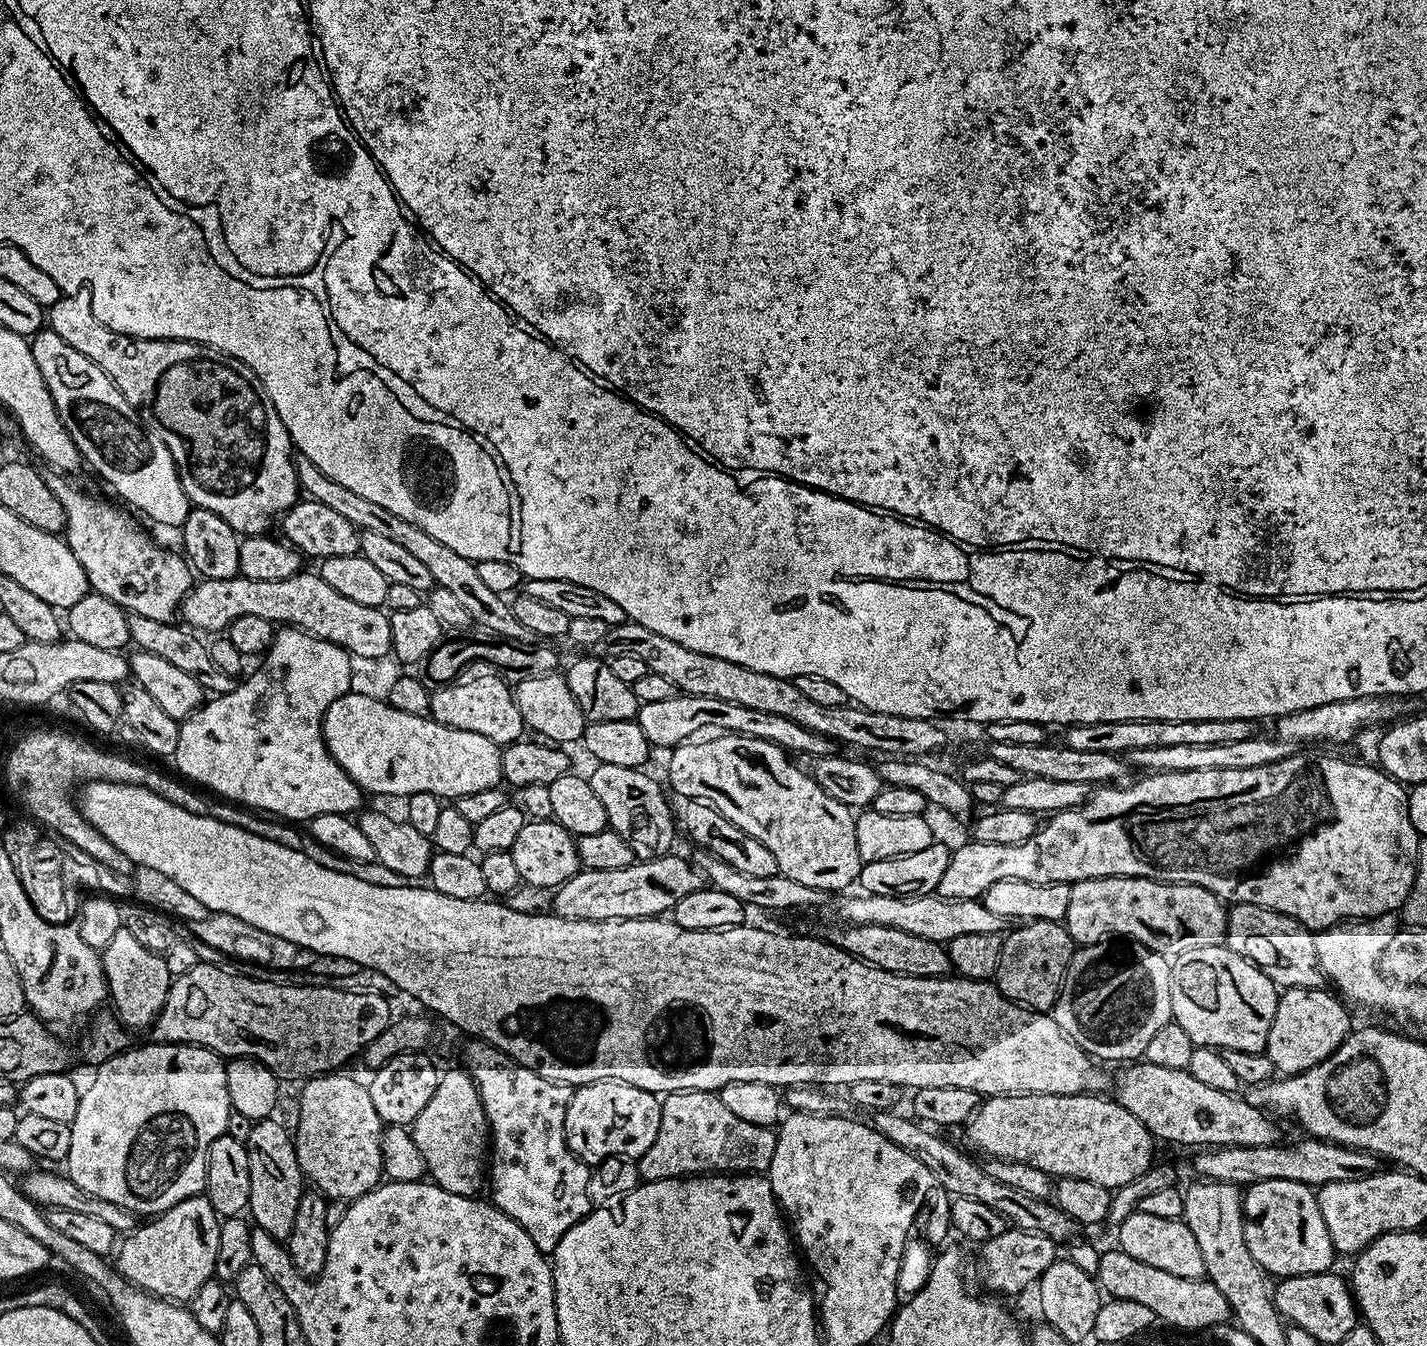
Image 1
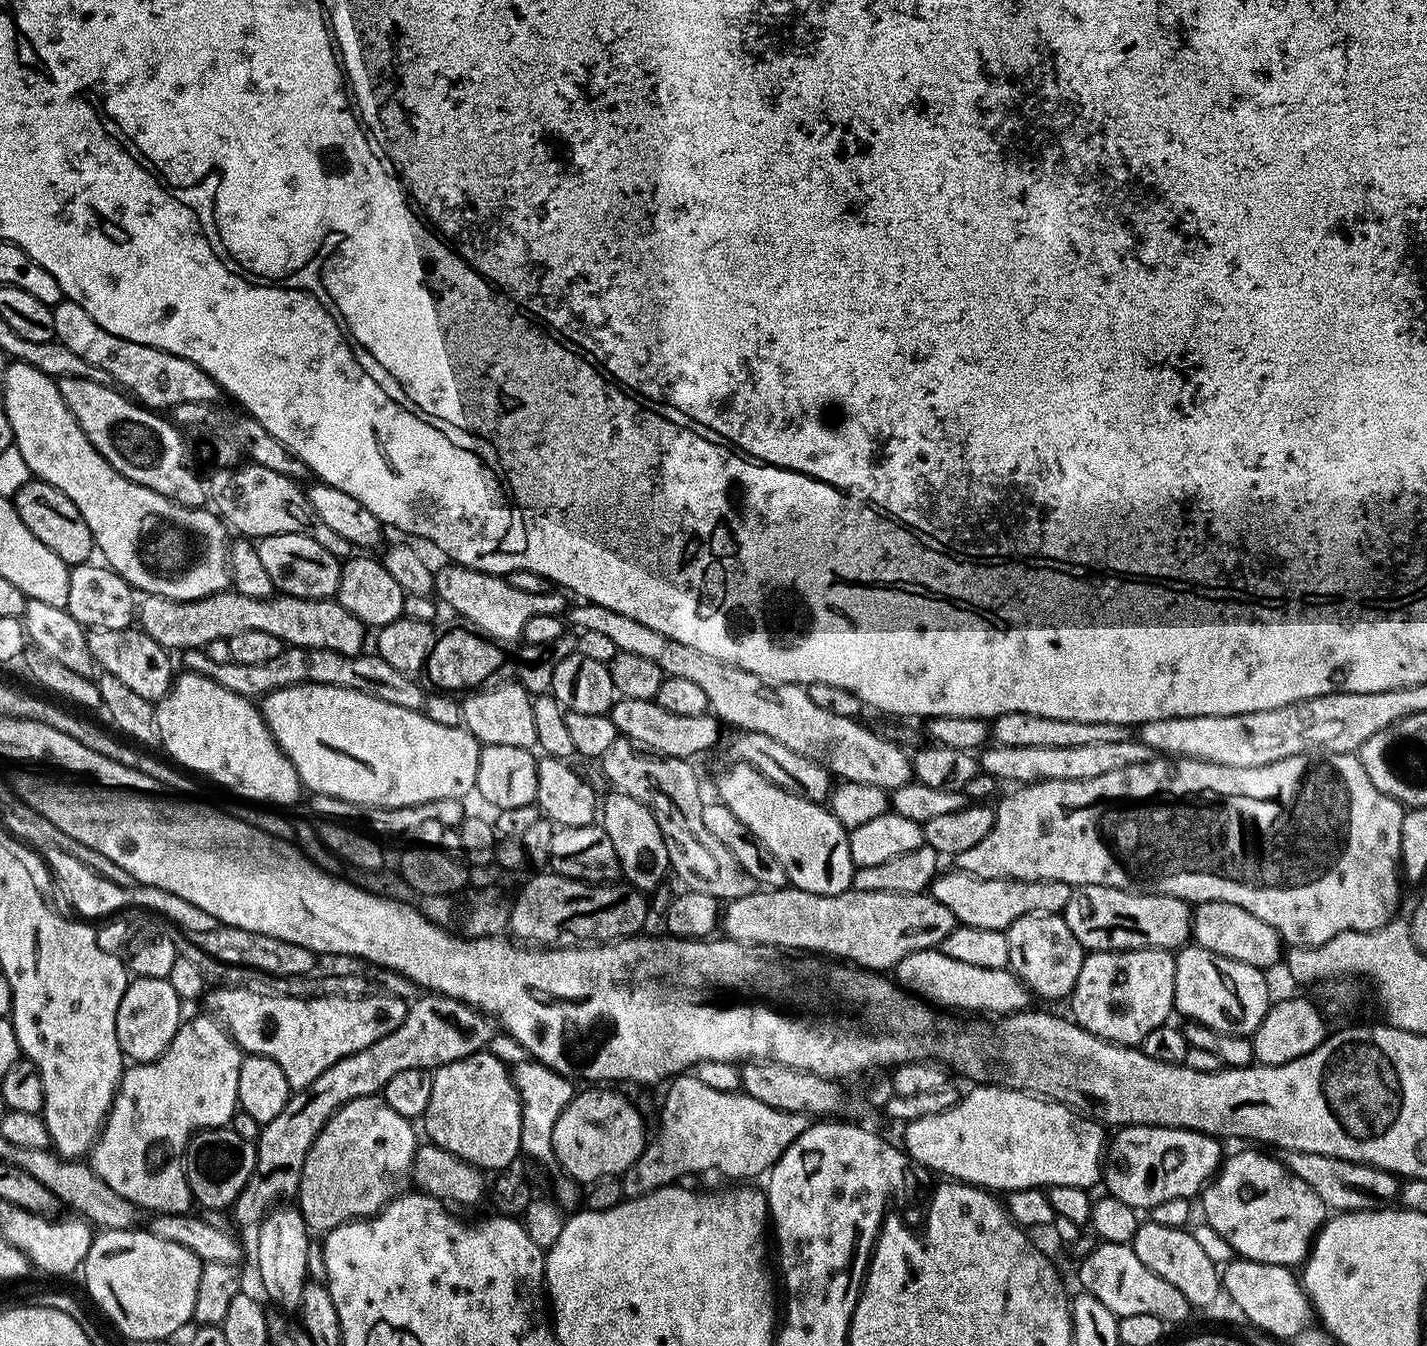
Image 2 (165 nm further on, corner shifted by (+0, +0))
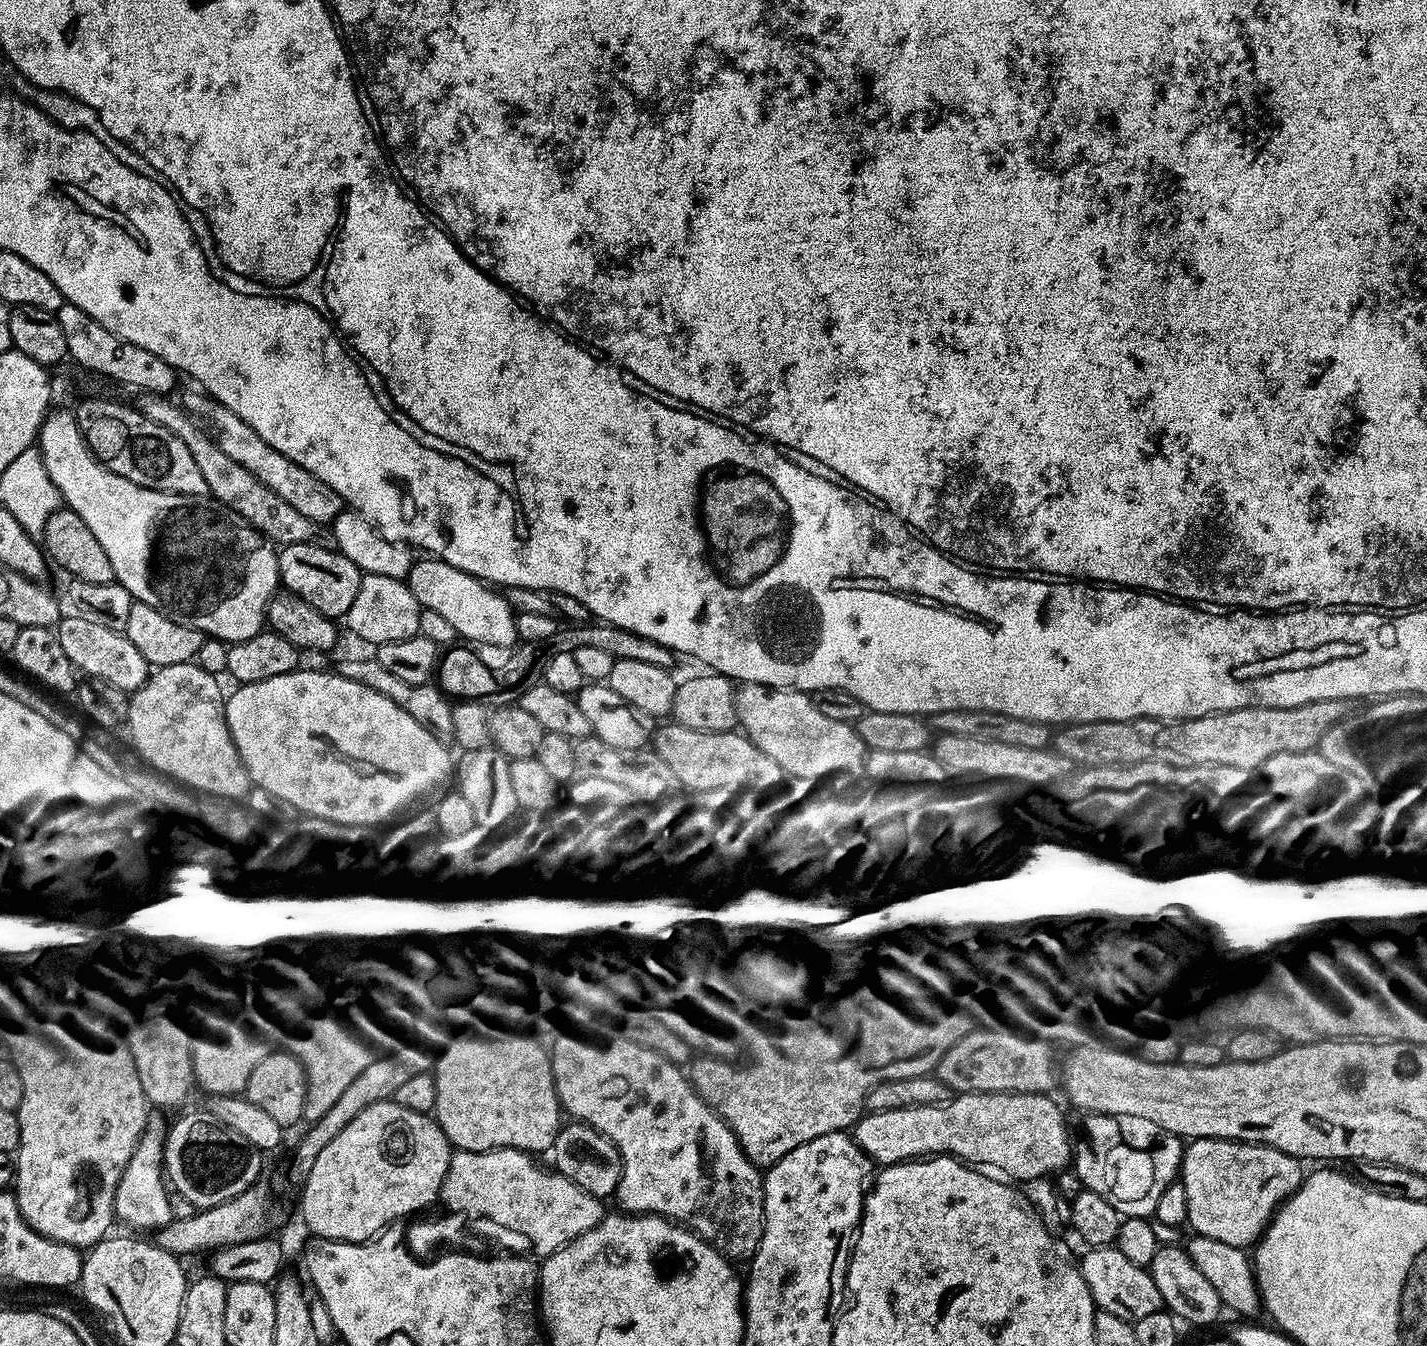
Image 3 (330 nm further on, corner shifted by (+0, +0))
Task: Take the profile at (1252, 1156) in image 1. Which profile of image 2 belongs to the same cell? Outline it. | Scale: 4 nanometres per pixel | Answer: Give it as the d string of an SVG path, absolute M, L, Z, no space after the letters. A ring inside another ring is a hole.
M1130 1124L1119 1129L1116 1137L1111 1137L1106 1148L1106 1159L1102 1164L1102 1184L1107 1195L1126 1202L1126 1206L1137 1210L1150 1210L1158 1202L1170 1202L1170 1198L1188 1200L1195 1197L1220 1170L1226 1152L1220 1149L1221 1141L1204 1132L1189 1128L1161 1128L1159 1124Z

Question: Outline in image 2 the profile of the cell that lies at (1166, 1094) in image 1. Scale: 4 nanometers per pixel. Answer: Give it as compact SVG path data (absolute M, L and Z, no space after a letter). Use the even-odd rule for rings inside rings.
M1281 1151L1278 1159L1295 1176L1302 1178L1302 1182L1306 1182L1306 1186L1310 1186L1310 1190L1314 1190L1318 1198L1322 1198L1325 1209L1336 1214L1375 1212L1382 1208L1391 1208L1402 1196L1401 1177L1394 1172L1387 1172L1385 1168L1375 1168L1373 1164L1359 1164L1353 1160L1309 1152Z

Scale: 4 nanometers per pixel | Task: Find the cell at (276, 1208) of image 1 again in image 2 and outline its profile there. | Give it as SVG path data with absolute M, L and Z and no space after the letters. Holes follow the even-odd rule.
M285 1202L272 1209L258 1225L256 1236L256 1272L264 1292L277 1304L279 1311L292 1314L302 1302L302 1290L309 1283L308 1235L310 1229L299 1207Z

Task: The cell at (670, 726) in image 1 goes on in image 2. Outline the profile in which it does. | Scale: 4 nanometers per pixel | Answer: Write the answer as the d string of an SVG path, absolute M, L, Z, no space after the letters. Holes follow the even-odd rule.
M617 699L610 713L617 733L625 740L633 740L655 752L667 756L683 756L693 758L708 752L720 740L721 721L711 714L689 718L683 714L670 714L670 710L662 710L655 700Z

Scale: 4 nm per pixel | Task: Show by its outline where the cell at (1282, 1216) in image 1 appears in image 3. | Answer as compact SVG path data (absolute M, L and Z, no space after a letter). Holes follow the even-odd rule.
M1193 1139L1185 1147L1184 1163L1180 1165L1179 1174L1186 1190L1187 1227L1192 1227L1191 1231L1197 1236L1214 1238L1214 1242L1226 1242L1226 1246L1251 1249L1265 1235L1281 1205L1291 1200L1303 1184L1306 1172L1305 1169L1300 1169L1300 1164L1297 1157L1287 1156L1264 1144L1250 1144L1242 1140Z

